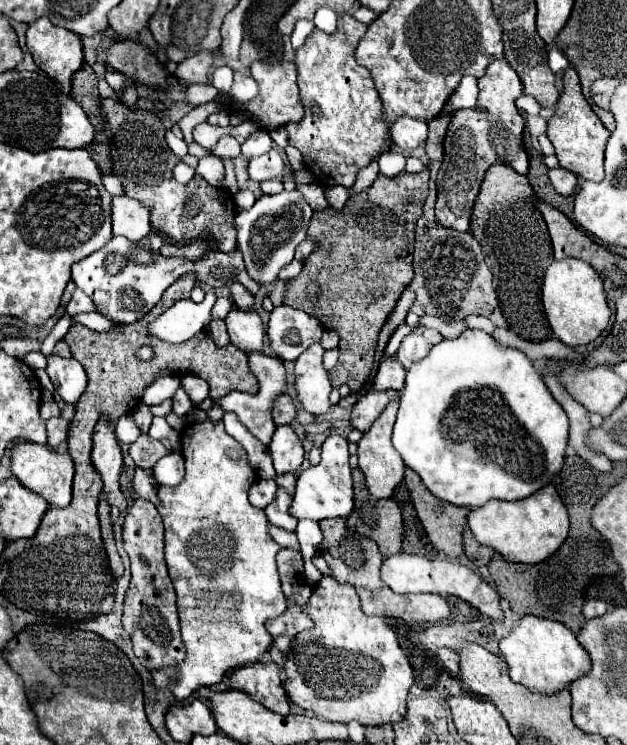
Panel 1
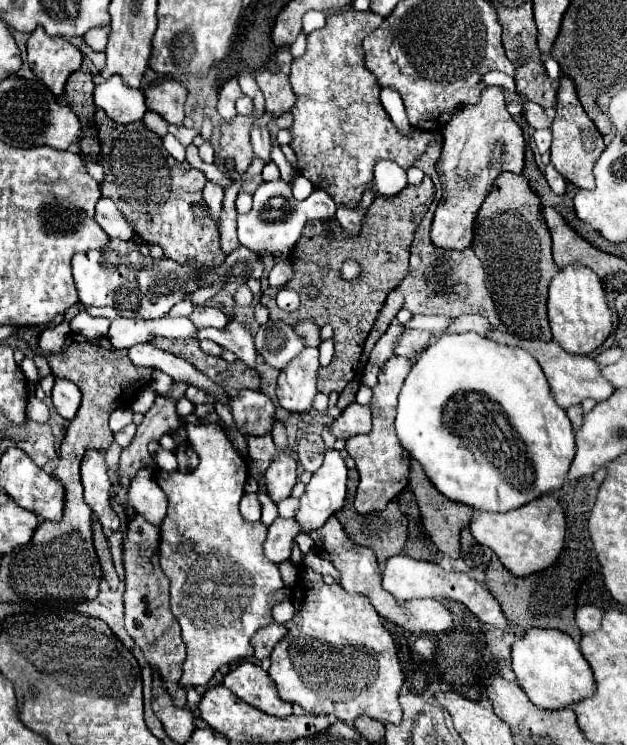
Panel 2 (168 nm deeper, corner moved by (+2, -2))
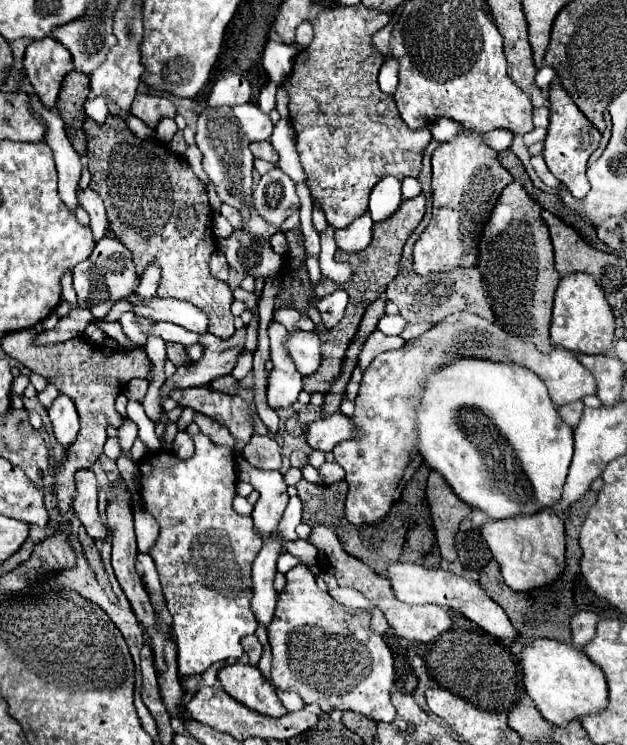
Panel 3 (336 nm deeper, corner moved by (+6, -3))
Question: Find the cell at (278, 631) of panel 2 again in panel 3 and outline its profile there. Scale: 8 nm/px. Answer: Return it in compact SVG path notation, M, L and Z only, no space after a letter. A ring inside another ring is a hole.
M253 634L253 636L245 636L245 638L241 640L241 644L243 644L243 648L245 648L247 656L249 656L249 664L257 666L259 660L261 660L261 654L263 654L263 644L257 640L255 634Z

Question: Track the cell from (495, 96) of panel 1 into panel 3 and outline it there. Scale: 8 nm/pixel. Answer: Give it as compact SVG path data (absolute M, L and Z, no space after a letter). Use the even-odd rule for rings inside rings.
M459 132L455 140L439 144L433 152L433 218L413 248L413 268L419 276L475 266L479 256L477 240L501 190L513 182L513 176L499 164L497 152L487 148L479 136L479 132L469 136Z

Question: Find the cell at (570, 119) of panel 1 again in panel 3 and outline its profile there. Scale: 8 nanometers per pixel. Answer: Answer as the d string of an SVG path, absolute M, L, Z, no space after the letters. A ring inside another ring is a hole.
M561 84L551 86L549 102L551 102L551 118L549 118L549 128L547 128L545 148L543 148L547 168L555 174L557 180L561 180L561 184L569 188L569 192L575 198L583 198L589 192L589 182L585 176L587 160L597 150L601 142L601 132L583 116L583 112L575 106L575 102L569 98L569 94Z

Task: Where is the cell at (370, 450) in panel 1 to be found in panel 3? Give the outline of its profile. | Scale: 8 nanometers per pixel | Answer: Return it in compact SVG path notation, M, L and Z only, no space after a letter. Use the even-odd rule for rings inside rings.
M455 312L443 318L431 330L405 342L401 350L379 354L363 372L361 388L355 398L355 412L351 416L359 432L351 440L343 440L333 448L335 462L345 470L345 482L349 484L345 516L351 524L361 526L381 520L393 502L401 498L405 484L421 466L423 458L417 448L415 430L417 404L411 400L413 396L419 396L419 388L427 380L431 368L451 362L453 356L477 356L483 360L523 364L543 380L557 406L581 400L597 390L591 374L579 364L575 354L565 348L553 348L553 352L545 356L531 342L517 340L497 322L487 322L477 314Z

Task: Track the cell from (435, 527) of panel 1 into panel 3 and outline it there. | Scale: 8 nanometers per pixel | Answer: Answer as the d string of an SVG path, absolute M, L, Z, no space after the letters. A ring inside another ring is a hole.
M431 472L427 480L427 502L435 526L437 544L445 560L457 560L455 534L459 522L471 512L471 506L459 500L451 486L443 480L439 472Z

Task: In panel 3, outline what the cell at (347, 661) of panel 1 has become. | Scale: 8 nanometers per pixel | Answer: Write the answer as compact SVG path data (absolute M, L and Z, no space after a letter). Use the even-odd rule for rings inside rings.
M297 566L285 574L287 584L279 594L275 618L267 626L273 652L271 684L277 690L297 692L305 704L319 704L323 712L333 708L365 714L377 722L391 722L395 708L389 700L395 668L383 638L371 632L371 614L335 602L315 584L315 576Z

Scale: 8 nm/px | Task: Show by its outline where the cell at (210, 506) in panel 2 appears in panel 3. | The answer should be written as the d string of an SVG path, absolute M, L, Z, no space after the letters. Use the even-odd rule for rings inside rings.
M195 422L187 426L187 432L195 444L191 460L177 460L173 452L165 450L147 454L139 460L141 500L147 512L151 512L151 516L159 522L159 538L149 554L155 560L163 594L167 598L167 608L173 616L171 628L177 644L179 676L203 674L213 662L229 658L239 660L243 656L241 638L255 634L257 630L257 620L249 608L249 600L253 596L251 564L263 546L263 540L253 530L253 518L237 514L231 506L237 484L233 450L213 444L205 434L199 432Z

